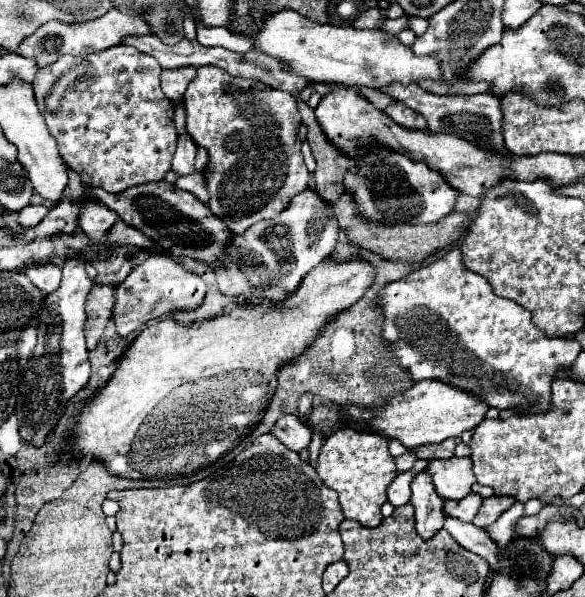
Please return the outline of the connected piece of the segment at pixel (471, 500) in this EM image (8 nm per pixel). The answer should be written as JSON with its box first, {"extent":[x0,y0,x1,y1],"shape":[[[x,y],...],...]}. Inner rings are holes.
{"extent":[443,493,481,523],"shape":[[[469,493],[467,497],[459,499],[459,501],[445,501],[443,505],[443,513],[447,517],[455,517],[459,521],[465,521],[465,523],[471,523],[473,517],[477,515],[477,509],[481,507],[481,497],[475,495],[475,493]]]}

